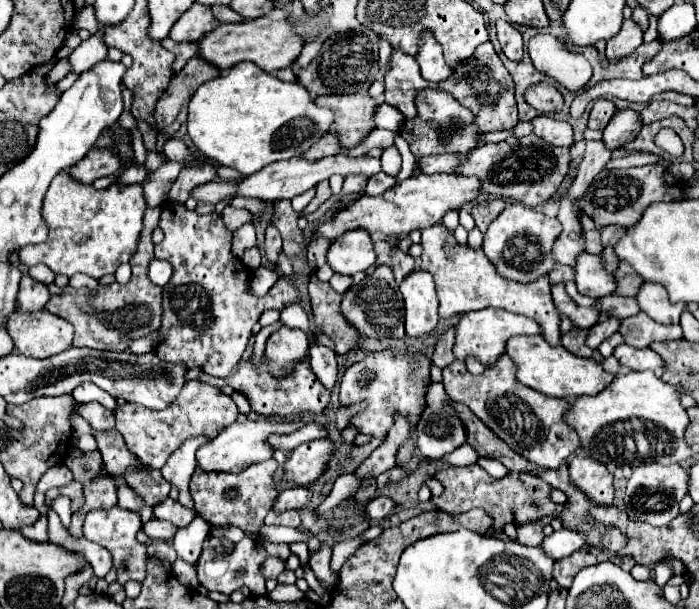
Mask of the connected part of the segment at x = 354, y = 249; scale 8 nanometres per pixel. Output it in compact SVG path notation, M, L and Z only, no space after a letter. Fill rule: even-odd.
M352 230L336 238L328 250L328 264L336 274L354 276L368 270L376 260L370 234L364 230Z

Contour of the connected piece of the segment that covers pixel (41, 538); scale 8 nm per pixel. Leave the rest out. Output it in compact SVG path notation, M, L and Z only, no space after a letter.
M40 514L40 518L34 524L20 526L14 530L32 542L48 542L48 518L46 518L46 514Z

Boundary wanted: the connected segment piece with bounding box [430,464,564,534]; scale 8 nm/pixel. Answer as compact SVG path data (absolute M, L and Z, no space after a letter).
M472 464L472 466L462 466L462 468L452 466L452 468L436 472L434 476L444 486L442 496L430 498L430 502L440 512L446 512L450 516L458 516L458 514L464 514L472 508L482 508L492 518L492 522L494 522L492 528L500 534L504 532L506 524L516 524L516 526L530 524L530 522L536 522L544 516L558 516L564 512L564 504L556 504L550 498L552 486L528 472L508 472L504 478L492 478L484 468L480 468L478 464Z

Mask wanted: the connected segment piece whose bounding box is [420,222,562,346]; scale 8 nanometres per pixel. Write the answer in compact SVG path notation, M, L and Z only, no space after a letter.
M442 222L422 228L422 268L434 276L436 294L440 302L440 318L454 314L464 314L482 308L502 308L514 314L528 316L536 320L542 328L542 336L550 346L560 346L560 314L554 308L550 296L550 276L544 274L534 282L522 284L498 276L496 266L488 260L482 248L472 248L468 244L458 244L454 232Z

